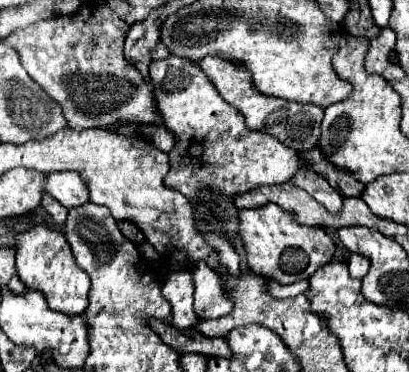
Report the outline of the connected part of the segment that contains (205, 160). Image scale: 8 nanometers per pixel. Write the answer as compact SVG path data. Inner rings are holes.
M184 58L154 60L150 82L162 124L176 136L176 144L168 154L170 172L164 178L168 188L188 198L206 190L232 198L262 184L288 182L300 170L298 154L264 132L248 130L244 116L222 100L194 62Z

